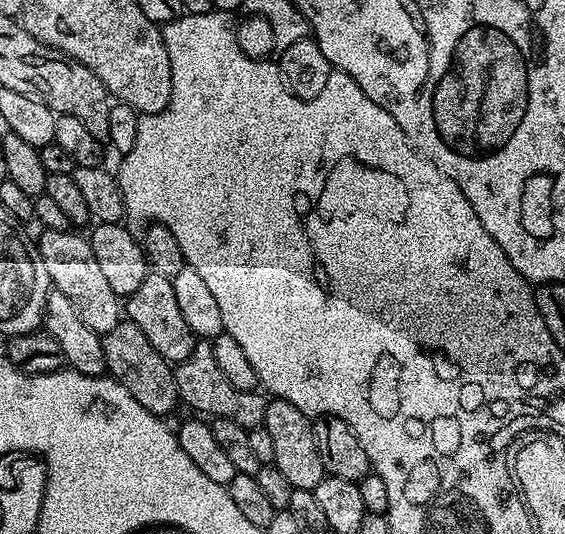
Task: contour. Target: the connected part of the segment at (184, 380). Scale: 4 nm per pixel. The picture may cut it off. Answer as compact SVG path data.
M198 342L192 356L175 365L174 371L181 401L196 411L193 413L204 418L230 418L230 422L238 422L238 426L246 429L263 425L268 400L259 391L234 390L234 386L230 386L229 380L222 375L218 362L214 362L211 343Z

